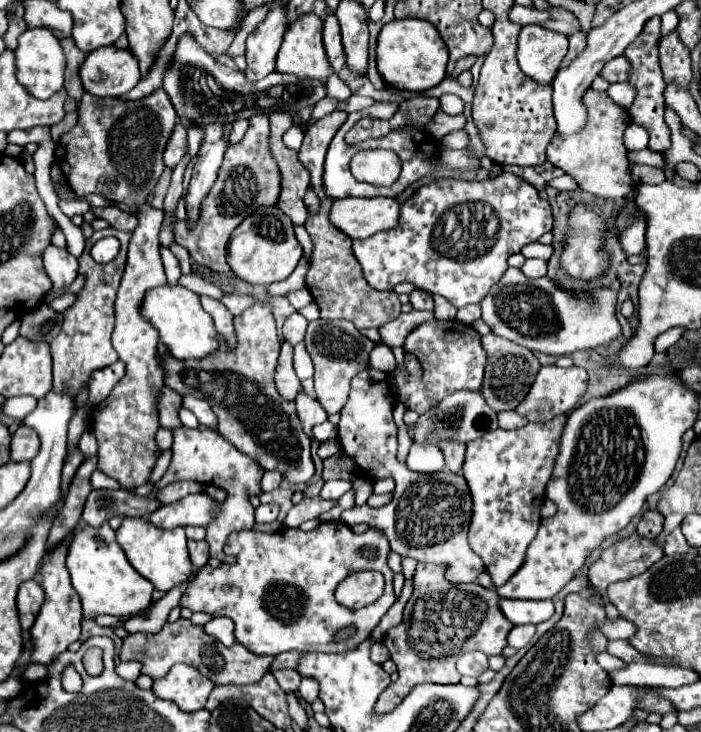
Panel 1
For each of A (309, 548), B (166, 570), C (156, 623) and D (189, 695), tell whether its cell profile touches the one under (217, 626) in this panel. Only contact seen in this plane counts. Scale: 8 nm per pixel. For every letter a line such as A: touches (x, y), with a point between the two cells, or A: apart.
A: touches (232, 622)
B: apart
C: apart
D: apart

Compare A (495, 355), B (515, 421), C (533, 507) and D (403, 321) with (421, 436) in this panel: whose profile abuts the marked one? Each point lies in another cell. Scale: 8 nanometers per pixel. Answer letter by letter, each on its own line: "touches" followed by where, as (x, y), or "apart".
A: touches (486, 401)
B: touches (497, 419)
C: touches (482, 435)
D: apart

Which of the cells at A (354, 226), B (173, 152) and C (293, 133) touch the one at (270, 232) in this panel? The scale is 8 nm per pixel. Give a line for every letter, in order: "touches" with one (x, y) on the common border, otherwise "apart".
A: apart
B: apart
C: apart

